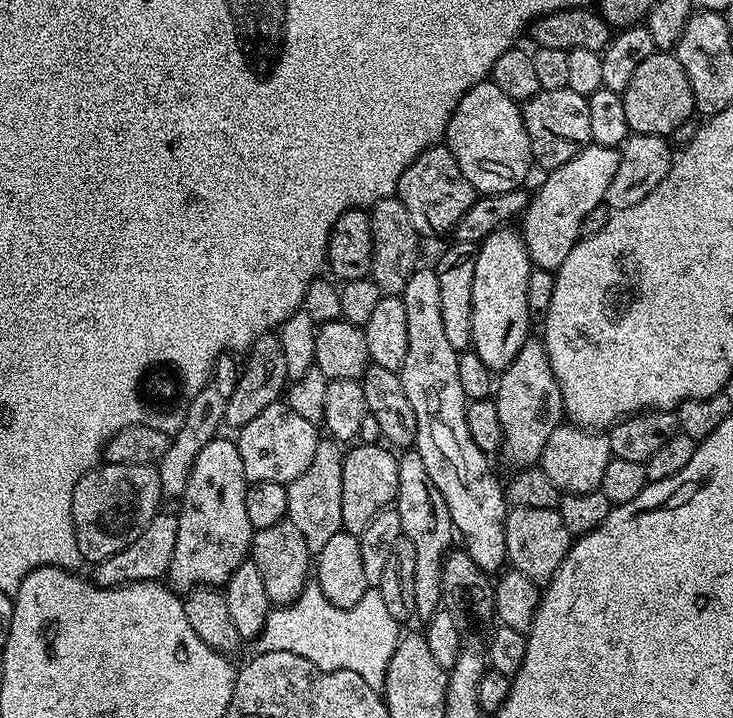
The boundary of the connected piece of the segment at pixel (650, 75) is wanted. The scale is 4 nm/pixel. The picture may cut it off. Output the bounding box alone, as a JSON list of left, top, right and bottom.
[623,51,696,137]

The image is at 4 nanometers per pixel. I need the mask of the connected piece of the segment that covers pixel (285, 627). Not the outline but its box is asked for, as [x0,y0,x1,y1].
[257,582,402,691]

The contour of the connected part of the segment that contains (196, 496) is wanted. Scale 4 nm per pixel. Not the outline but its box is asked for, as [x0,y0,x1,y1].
[166,438,254,589]

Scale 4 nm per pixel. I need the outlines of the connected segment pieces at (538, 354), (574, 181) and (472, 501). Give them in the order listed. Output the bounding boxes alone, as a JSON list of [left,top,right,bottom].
[[494,338,565,469],[522,143,620,270],[399,267,510,574]]

